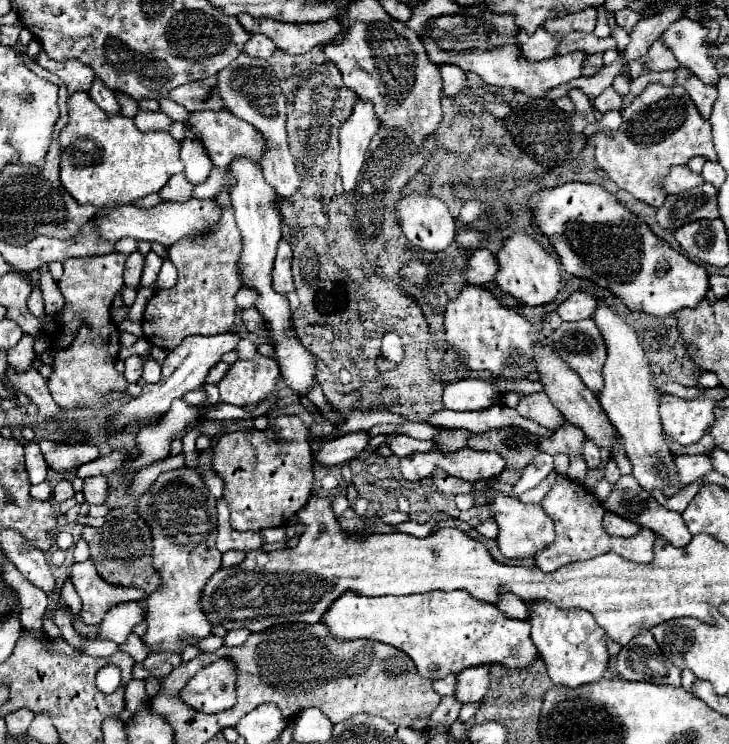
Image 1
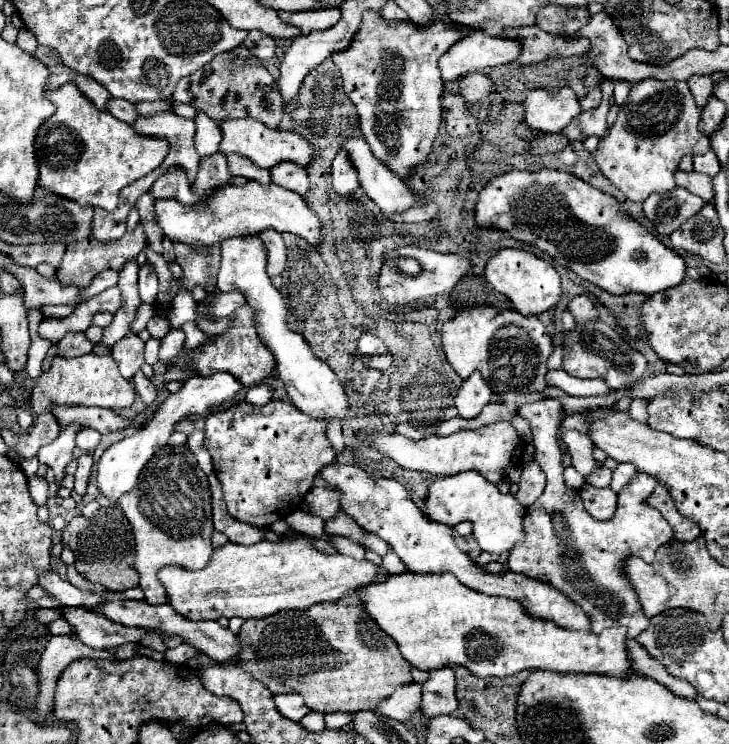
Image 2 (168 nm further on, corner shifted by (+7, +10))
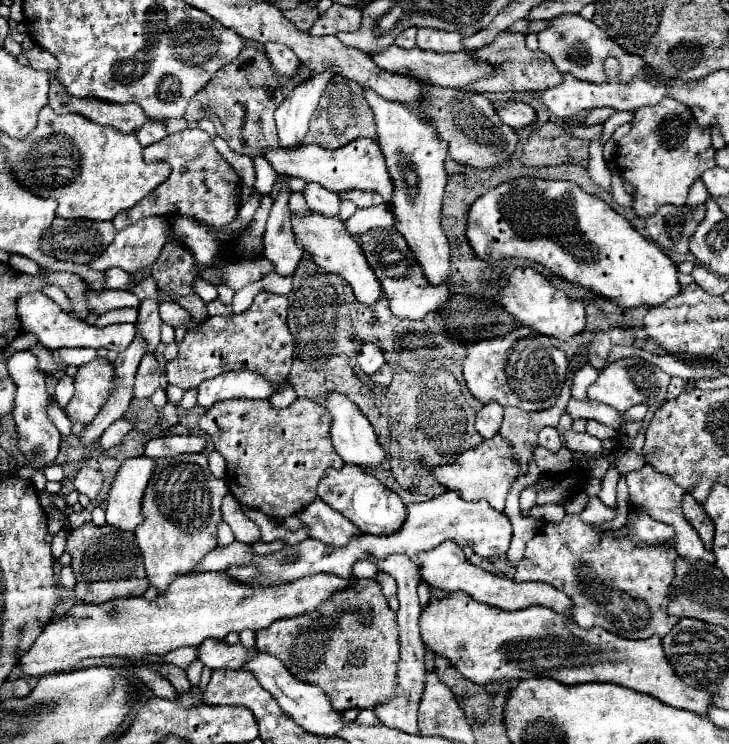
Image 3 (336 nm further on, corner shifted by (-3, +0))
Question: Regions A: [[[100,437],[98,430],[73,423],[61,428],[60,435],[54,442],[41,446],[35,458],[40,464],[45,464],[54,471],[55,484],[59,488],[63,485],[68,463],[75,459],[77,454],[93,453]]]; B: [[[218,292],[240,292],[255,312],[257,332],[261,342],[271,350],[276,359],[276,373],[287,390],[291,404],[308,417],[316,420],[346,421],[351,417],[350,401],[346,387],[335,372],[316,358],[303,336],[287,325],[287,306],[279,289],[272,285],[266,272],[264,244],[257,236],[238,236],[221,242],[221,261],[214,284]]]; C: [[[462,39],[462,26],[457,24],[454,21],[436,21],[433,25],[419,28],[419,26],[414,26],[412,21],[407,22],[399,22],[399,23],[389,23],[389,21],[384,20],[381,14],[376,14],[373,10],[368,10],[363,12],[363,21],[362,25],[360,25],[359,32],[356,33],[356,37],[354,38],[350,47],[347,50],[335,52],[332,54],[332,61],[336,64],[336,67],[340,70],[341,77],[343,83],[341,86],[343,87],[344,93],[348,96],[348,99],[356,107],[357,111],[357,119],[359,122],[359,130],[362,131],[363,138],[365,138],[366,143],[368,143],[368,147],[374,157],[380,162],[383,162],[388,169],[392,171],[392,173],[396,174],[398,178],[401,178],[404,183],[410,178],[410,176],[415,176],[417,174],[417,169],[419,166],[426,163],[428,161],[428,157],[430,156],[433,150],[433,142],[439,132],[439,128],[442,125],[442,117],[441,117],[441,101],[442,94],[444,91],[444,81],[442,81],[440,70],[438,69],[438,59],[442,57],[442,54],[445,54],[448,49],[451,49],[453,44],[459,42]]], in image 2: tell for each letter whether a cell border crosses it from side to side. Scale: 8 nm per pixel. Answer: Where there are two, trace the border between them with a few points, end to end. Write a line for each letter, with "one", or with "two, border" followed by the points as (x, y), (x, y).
A: two, border (84, 426), (75, 436), (76, 454)
B: one
C: one

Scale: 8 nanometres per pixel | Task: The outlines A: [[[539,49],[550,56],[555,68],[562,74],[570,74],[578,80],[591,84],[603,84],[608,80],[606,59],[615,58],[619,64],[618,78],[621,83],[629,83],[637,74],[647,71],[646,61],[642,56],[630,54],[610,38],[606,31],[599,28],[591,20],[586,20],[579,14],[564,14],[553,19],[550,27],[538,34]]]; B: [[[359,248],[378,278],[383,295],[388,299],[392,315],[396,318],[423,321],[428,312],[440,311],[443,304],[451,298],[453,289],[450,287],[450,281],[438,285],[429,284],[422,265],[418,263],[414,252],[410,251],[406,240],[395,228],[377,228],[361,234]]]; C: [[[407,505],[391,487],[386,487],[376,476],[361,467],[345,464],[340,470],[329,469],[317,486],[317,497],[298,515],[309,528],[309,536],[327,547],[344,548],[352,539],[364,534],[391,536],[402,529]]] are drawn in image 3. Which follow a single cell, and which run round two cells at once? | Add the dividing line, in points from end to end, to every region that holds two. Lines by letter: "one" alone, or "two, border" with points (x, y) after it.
A: one
B: one
C: two, border (316, 497), (319, 497), (329, 507), (340, 511), (365, 533)

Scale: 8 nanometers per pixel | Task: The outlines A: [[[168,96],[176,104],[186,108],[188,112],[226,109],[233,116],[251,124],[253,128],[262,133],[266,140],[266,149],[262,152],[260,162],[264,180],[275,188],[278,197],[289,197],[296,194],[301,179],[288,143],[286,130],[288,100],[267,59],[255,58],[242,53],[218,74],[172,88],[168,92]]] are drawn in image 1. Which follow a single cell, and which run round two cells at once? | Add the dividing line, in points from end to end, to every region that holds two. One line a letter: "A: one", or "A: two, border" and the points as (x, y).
A: two, border (216, 74), (217, 82), (215, 88), (222, 99), (224, 108)

